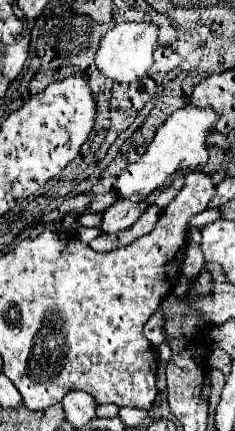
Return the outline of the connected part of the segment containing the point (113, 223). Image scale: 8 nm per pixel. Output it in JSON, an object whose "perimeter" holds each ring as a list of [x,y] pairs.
{"perimeter":[[[119,199],[115,205],[111,205],[105,215],[103,215],[103,223],[101,229],[103,233],[117,233],[121,229],[131,227],[147,209],[147,201],[127,201],[127,199]]]}

